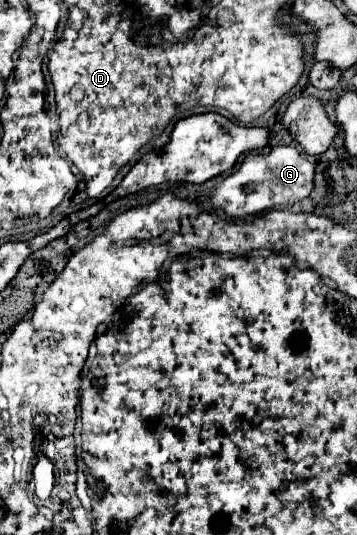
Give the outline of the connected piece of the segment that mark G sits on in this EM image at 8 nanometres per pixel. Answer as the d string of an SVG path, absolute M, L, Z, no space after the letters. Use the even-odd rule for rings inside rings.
M277 146L269 154L249 154L239 172L225 178L211 194L211 208L223 210L231 218L247 218L257 212L295 204L307 198L313 190L315 164L297 152L293 146Z

